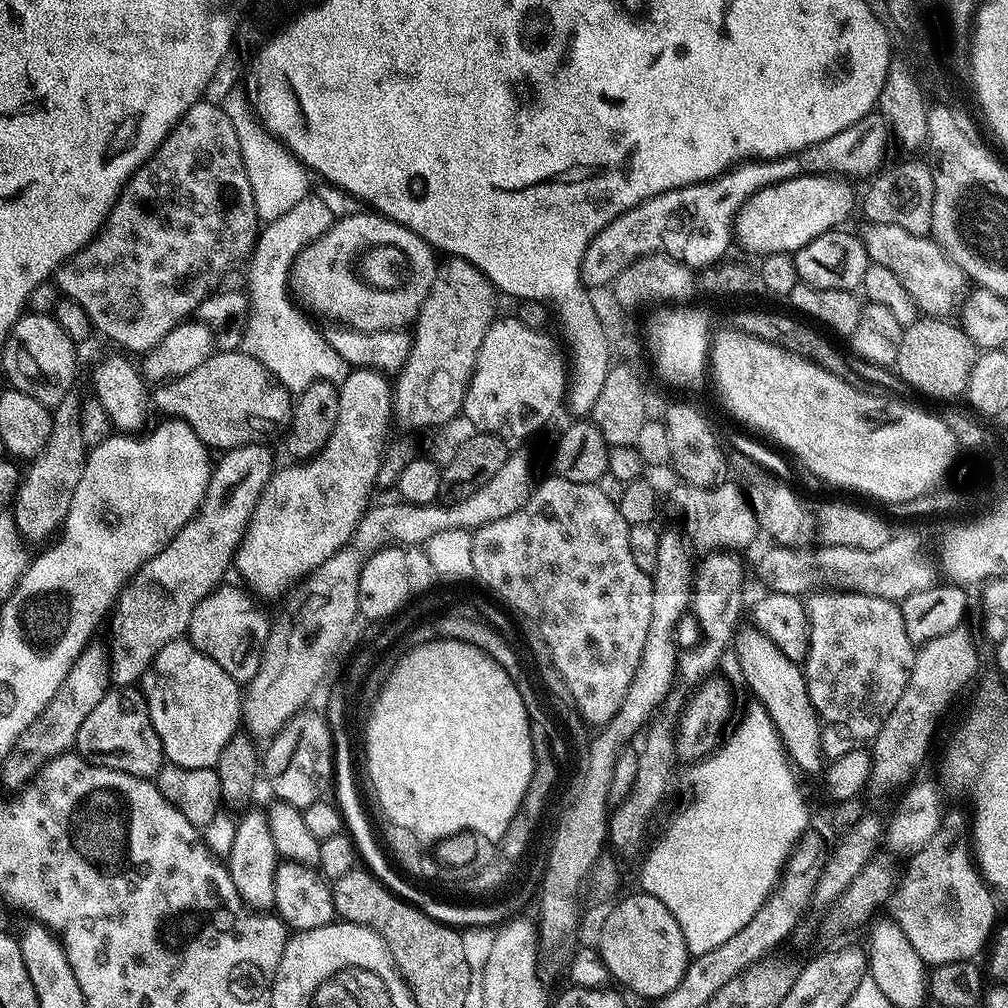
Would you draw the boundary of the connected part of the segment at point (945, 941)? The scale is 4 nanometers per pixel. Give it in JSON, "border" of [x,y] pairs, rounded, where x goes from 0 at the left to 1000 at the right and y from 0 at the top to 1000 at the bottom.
{"border":[[[938,809],[933,814],[933,821],[927,827],[927,831],[923,831],[923,835],[919,835],[919,839],[915,839],[915,843],[911,843],[900,854],[901,862],[898,863],[897,870],[894,873],[892,870],[888,874],[885,888],[881,891],[880,908],[893,920],[895,927],[899,927],[903,938],[911,942],[911,950],[915,950],[921,958],[968,950],[975,940],[977,943],[990,917],[989,890],[977,877],[975,869],[966,856],[965,846],[957,833],[957,818],[956,821],[952,818],[950,811]]]}

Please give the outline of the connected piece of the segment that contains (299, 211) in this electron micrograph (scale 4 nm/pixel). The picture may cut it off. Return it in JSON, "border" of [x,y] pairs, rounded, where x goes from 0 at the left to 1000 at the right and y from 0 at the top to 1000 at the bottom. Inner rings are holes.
{"border":[[[305,192],[293,200],[284,212],[257,227],[254,243],[248,251],[250,267],[246,274],[250,279],[244,285],[246,318],[237,348],[248,351],[248,355],[256,355],[256,359],[260,359],[260,363],[264,363],[271,373],[286,373],[284,384],[291,391],[297,391],[315,377],[325,377],[336,383],[347,368],[347,362],[341,358],[339,351],[327,343],[320,328],[316,329],[305,317],[307,314],[295,305],[288,293],[290,261],[309,238],[327,228],[329,221],[331,215],[326,205],[313,192]]]}

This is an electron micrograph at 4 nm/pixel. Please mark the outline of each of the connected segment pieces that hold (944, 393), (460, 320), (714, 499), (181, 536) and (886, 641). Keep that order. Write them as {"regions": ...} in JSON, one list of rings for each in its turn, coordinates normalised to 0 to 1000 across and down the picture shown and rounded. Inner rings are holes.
{"regions":[[[[910,315],[897,327],[895,339],[891,343],[891,355],[887,362],[889,373],[897,378],[902,386],[926,393],[929,397],[944,397],[956,393],[958,379],[962,379],[962,367],[970,346],[962,335],[958,335],[951,320],[940,315]]],[[[450,254],[440,259],[433,267],[433,275],[427,284],[427,292],[423,292],[423,300],[419,300],[417,310],[414,312],[411,318],[411,326],[408,330],[409,334],[409,347],[405,352],[405,357],[401,361],[401,366],[395,370],[391,377],[391,413],[394,418],[397,417],[405,425],[430,425],[434,426],[436,423],[443,420],[444,417],[450,416],[452,413],[457,412],[460,396],[462,395],[462,387],[464,380],[468,374],[468,368],[472,362],[474,355],[474,347],[478,347],[478,335],[482,335],[482,327],[486,327],[486,323],[494,316],[494,310],[492,310],[492,294],[494,295],[494,288],[481,276],[478,268],[474,268],[459,254]]],[[[716,478],[709,484],[687,484],[679,502],[683,510],[683,522],[687,526],[686,537],[698,546],[734,546],[742,544],[750,536],[750,528],[755,527],[750,515],[747,497],[738,493],[738,488],[730,480]]],[[[241,440],[225,445],[219,451],[222,453],[213,457],[198,505],[119,586],[109,611],[113,619],[109,671],[116,680],[131,681],[142,676],[157,645],[161,645],[165,637],[173,637],[186,628],[192,601],[196,601],[204,589],[217,583],[225,572],[222,570],[231,563],[242,527],[256,502],[256,494],[272,467],[270,448],[266,444],[269,443],[262,440]]],[[[818,586],[803,590],[800,595],[800,602],[802,605],[802,652],[796,656],[796,662],[804,688],[804,696],[810,701],[810,709],[813,711],[814,715],[821,717],[822,714],[823,717],[838,722],[843,729],[850,730],[853,733],[850,735],[864,735],[871,728],[871,724],[875,724],[875,716],[879,716],[879,712],[883,712],[883,704],[887,704],[891,692],[895,692],[895,685],[899,685],[899,681],[903,677],[903,665],[907,661],[907,653],[909,652],[909,643],[903,637],[903,633],[899,633],[899,621],[895,621],[892,598],[887,595],[856,591],[850,587],[826,588]]]]}

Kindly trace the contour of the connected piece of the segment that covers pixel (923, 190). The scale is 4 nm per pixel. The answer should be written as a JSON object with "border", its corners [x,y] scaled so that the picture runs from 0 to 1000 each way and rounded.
{"border":[[[901,159],[898,163],[878,166],[864,176],[865,184],[857,194],[857,215],[861,220],[879,220],[883,224],[895,224],[903,232],[921,234],[925,228],[927,212],[927,177],[924,166],[913,159]]]}

